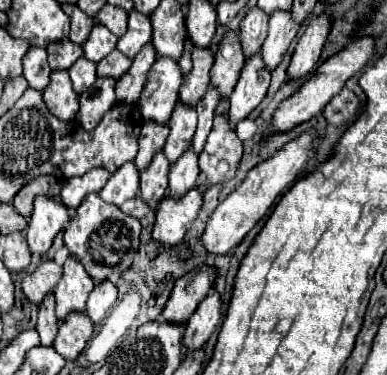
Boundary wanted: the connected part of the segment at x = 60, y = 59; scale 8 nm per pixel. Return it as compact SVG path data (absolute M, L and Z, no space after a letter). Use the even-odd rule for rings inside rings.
M70 39L50 43L46 49L48 49L48 63L52 71L66 71L72 67L72 63L76 63L84 55L84 49L72 43Z

